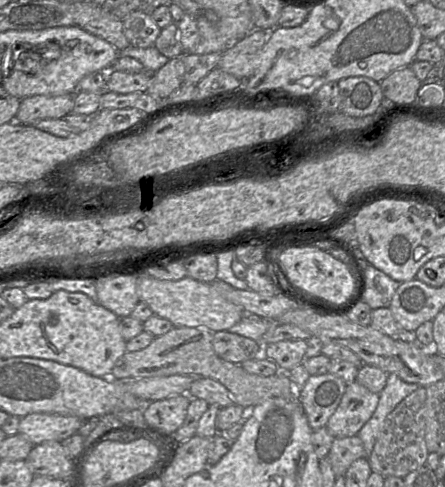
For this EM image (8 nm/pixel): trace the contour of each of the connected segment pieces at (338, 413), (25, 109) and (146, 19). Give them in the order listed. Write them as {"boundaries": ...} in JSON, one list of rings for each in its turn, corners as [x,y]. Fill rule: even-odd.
{"boundaries":[[[[356,381],[348,384],[326,428],[334,438],[356,436],[372,417],[379,394],[373,393]]],[[[75,94],[61,96],[36,95],[21,100],[16,121],[33,125],[44,119],[64,119],[74,107]]],[[[138,9],[123,19],[123,31],[130,46],[146,48],[154,45],[161,28],[148,10]]]]}

